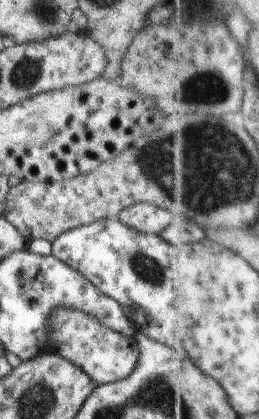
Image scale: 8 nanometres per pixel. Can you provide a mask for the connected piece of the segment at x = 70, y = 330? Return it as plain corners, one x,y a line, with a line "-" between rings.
65,305
55,307
50,312
50,315
47,315
46,320
50,325
50,335
47,337
49,351
59,353
63,358
75,364
75,366
82,368
85,374
91,377
95,386
98,387
105,383
127,378
133,372
140,355
137,341
134,337
128,337
113,329
107,329
97,317
94,317
87,311
83,312
82,310
66,307

